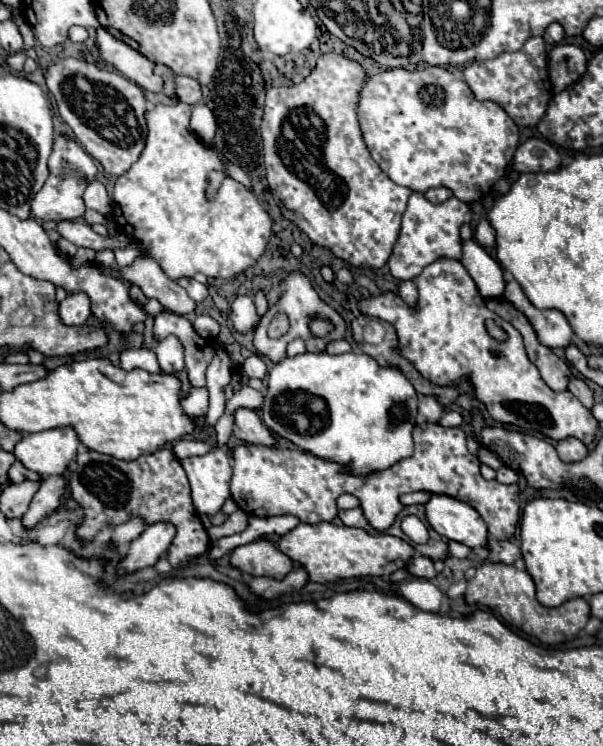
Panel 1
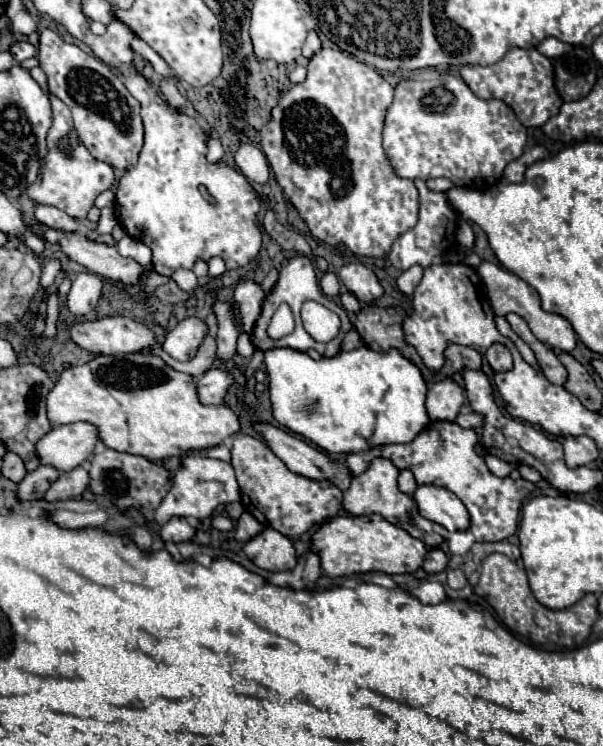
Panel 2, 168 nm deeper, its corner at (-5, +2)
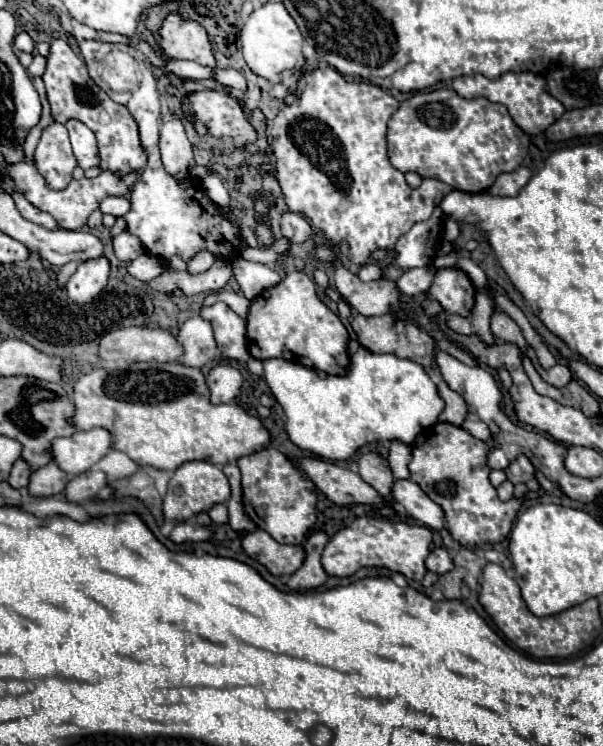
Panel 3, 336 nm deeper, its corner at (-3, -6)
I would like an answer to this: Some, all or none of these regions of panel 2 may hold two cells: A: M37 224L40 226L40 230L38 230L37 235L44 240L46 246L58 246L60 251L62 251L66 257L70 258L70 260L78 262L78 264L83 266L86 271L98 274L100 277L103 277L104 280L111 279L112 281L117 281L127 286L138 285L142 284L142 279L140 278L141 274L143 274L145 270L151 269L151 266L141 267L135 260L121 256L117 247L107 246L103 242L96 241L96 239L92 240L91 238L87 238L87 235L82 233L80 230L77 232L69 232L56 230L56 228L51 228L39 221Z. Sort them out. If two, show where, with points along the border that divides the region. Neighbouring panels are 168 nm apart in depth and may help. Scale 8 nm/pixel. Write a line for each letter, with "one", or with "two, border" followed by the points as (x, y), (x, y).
A: one

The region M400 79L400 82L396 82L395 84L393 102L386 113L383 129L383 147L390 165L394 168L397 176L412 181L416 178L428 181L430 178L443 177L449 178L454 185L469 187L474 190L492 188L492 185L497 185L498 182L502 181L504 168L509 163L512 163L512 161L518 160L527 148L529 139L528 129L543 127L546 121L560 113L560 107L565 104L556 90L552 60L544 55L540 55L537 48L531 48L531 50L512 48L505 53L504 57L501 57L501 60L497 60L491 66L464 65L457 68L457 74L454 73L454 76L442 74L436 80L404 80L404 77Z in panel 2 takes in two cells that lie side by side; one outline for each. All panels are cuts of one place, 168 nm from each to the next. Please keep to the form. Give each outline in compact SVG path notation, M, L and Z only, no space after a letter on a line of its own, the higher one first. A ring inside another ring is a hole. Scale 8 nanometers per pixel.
M512 48L491 66L464 65L457 68L457 74L474 95L483 100L503 100L527 129L543 127L546 121L560 113L560 107L565 104L556 90L552 60L540 55L537 48Z
M454 73L454 76L442 74L442 76L436 78L436 80L404 80L404 77L400 79L400 82L396 82L395 84L393 102L386 113L383 129L383 147L385 154L397 176L412 181L416 178L421 178L422 181L428 181L430 178L436 179L443 177L449 178L450 181L457 186L469 187L474 190L485 190L492 188L492 185L497 185L498 182L501 182L503 179L504 168L506 168L509 163L512 163L512 161L518 160L520 156L522 156L523 151L527 148L529 139L528 129L521 124L516 113L512 111L512 108L504 103L503 100L498 100L496 98L483 100L474 95L474 92L466 86L466 83L462 80L462 77L458 76L458 74Z

